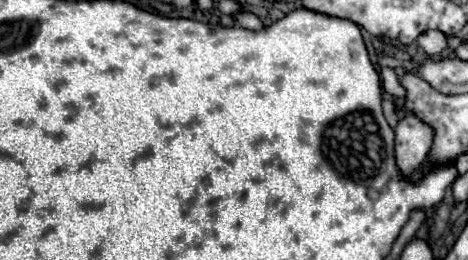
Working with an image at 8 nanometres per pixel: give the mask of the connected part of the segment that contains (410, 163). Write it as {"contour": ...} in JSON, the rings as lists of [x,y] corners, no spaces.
{"contour":[[[405,115],[395,127],[395,157],[405,177],[425,163],[429,147],[433,147],[433,127],[429,127],[429,123],[421,123],[417,115]]]}

